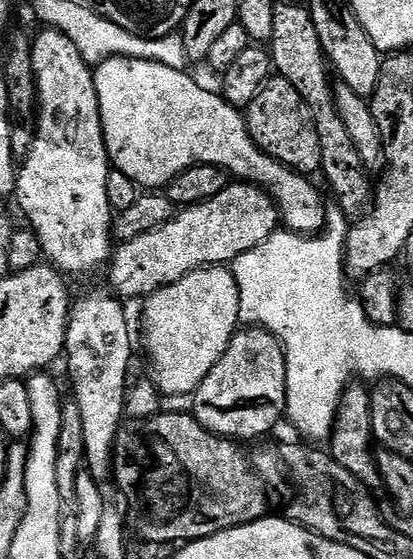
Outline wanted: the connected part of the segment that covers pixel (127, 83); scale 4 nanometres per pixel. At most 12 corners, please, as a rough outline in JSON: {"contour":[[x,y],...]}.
{"contour":[[117,55],[93,73],[106,154],[139,188],[197,163],[265,189],[285,230],[327,204],[190,73]]}

